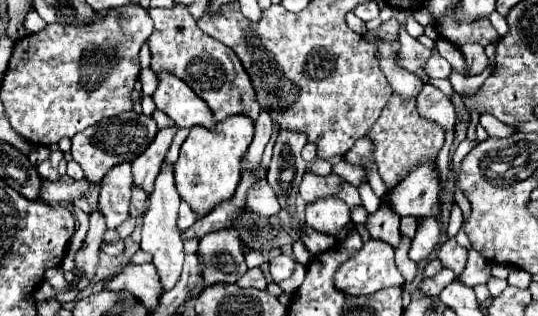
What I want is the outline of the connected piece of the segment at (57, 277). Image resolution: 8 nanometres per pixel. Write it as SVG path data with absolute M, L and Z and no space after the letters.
M56 266L56 268L48 268L48 272L44 272L44 280L46 280L54 290L60 290L60 288L66 286L64 276L60 274L60 266Z

